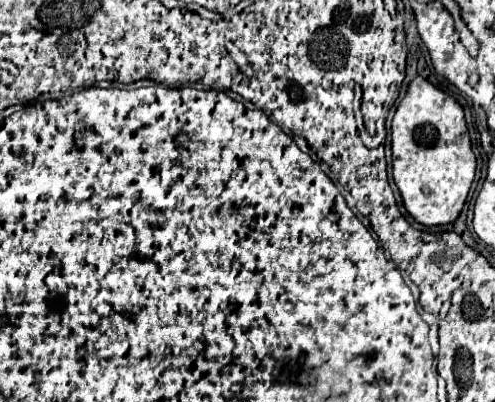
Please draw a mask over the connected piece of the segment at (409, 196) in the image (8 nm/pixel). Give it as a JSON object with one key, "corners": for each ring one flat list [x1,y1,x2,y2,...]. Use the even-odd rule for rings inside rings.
{"corners":[[416,77,400,101,392,119,392,167,394,183,400,189,404,207,422,225,446,225,454,223,468,197,470,185,476,173,476,157,470,149,470,135,464,121,464,111,454,97,446,95,422,77]]}

